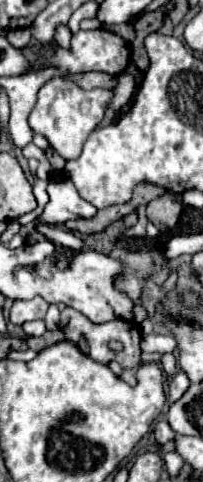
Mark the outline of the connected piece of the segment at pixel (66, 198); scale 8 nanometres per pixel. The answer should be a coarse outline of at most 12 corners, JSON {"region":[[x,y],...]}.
{"region":[[70,180],[50,182],[38,220],[64,224],[92,218],[96,208]]}

